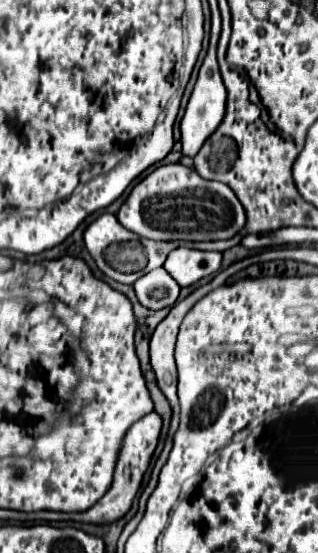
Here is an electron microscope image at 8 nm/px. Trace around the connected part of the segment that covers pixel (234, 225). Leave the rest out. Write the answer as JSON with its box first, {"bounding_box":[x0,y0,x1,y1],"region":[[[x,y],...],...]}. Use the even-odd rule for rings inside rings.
{"bounding_box":[116,164,246,242],"region":[[[166,164],[148,174],[134,186],[116,216],[126,230],[156,242],[228,240],[246,224],[246,210],[226,184],[204,180],[194,168],[182,164]]]}

